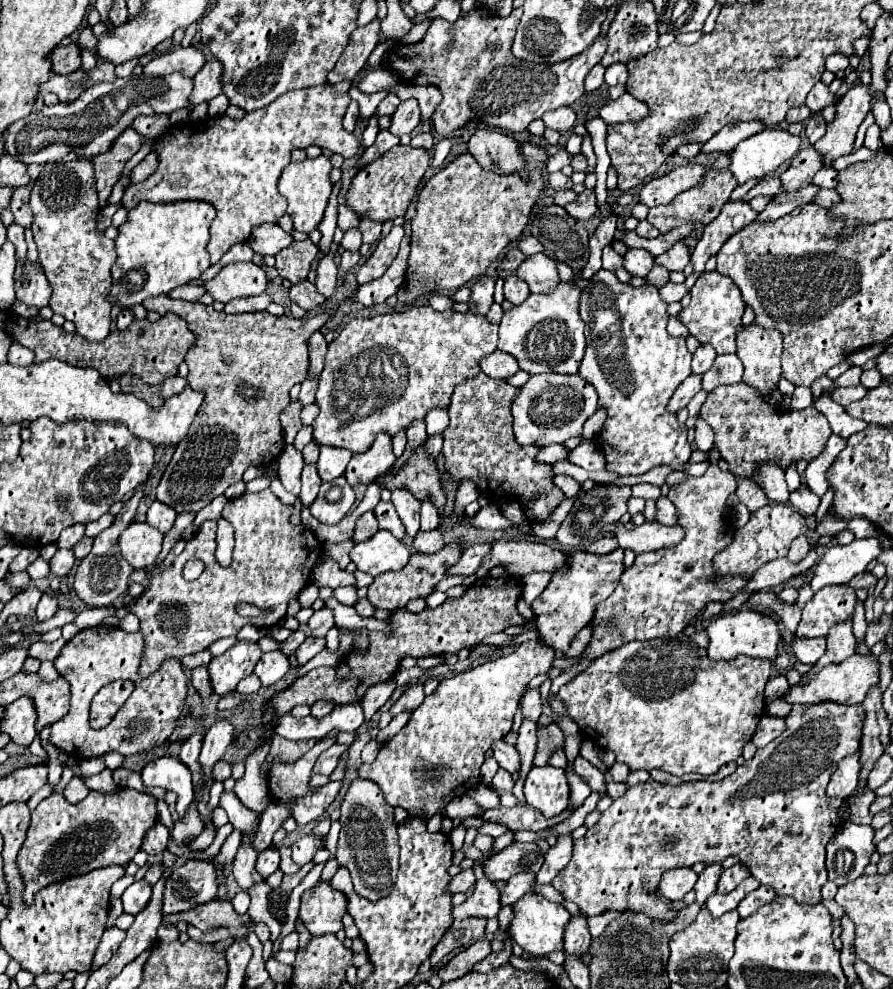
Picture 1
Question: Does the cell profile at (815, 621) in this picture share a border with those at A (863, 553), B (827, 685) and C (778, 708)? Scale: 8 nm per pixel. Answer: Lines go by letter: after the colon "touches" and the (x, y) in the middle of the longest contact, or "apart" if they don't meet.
A: touches (831, 584)
B: apart
C: apart

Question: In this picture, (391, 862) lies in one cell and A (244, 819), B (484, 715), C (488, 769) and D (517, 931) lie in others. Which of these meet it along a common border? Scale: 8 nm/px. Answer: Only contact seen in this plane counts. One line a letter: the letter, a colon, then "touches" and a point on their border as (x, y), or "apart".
A: apart
B: touches (380, 790)
C: apart
D: apart

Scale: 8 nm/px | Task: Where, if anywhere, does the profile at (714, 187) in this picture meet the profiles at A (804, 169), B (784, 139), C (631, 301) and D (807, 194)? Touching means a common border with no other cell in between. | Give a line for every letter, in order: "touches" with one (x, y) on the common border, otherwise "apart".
A: apart
B: touches (733, 175)
C: apart
D: apart

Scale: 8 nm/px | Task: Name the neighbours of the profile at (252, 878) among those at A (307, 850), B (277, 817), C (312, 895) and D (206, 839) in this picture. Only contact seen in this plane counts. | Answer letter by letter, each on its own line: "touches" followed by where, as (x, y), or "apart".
A: apart
B: touches (251, 844)
C: apart
D: apart

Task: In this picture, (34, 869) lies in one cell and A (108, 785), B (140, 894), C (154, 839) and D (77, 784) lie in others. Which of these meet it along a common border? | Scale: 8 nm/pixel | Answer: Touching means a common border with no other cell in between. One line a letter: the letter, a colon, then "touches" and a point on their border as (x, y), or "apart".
A: touches (103, 792)
B: apart
C: touches (146, 833)
D: touches (72, 801)

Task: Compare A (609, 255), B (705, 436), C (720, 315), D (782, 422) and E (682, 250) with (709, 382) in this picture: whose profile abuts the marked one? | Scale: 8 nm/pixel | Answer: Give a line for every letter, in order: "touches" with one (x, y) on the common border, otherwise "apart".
A: apart
B: apart
C: touches (726, 353)
D: touches (724, 384)
E: apart

